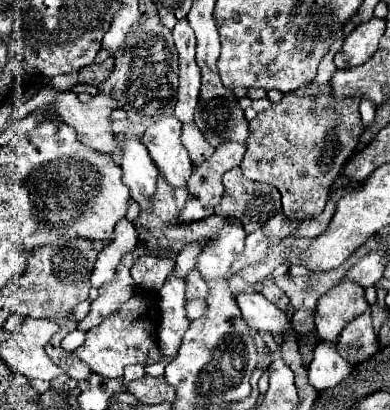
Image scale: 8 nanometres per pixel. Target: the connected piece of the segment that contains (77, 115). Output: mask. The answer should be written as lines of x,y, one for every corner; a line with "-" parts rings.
64,91
58,95
58,99
54,101
54,111
46,117
46,119
58,119
58,123
66,123
70,127
76,129
78,133
78,139
96,149
96,151
102,151
102,153
114,153
118,149
118,141
116,141
116,135
112,133
112,121
110,121
110,113
118,107
118,99
110,97
110,95
96,95
92,97
88,103
80,103
76,93
72,91

